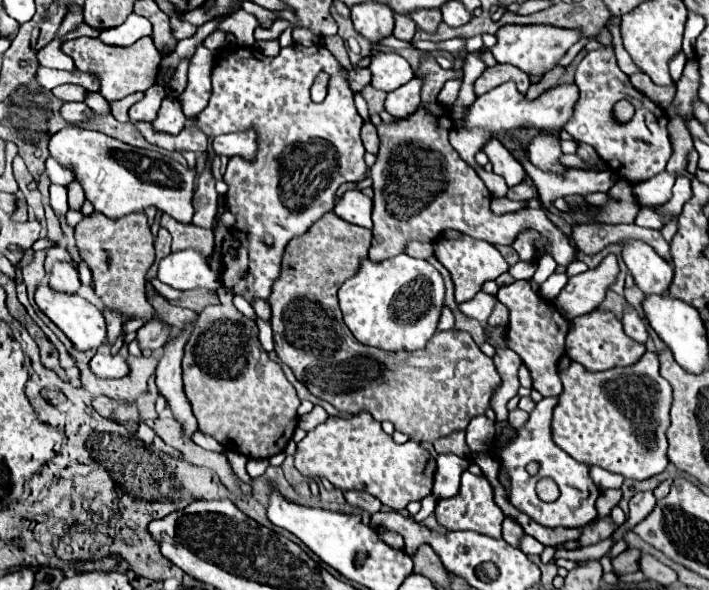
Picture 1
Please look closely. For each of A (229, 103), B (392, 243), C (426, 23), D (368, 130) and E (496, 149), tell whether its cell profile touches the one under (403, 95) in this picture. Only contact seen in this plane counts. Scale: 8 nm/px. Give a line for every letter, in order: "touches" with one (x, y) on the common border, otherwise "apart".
A: apart
B: touches (419, 101)
C: apart
D: apart
E: apart

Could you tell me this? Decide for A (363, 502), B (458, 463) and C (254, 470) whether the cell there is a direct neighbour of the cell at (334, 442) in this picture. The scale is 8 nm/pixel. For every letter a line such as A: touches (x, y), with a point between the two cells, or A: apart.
A: touches (366, 492)
B: touches (433, 475)
C: apart

